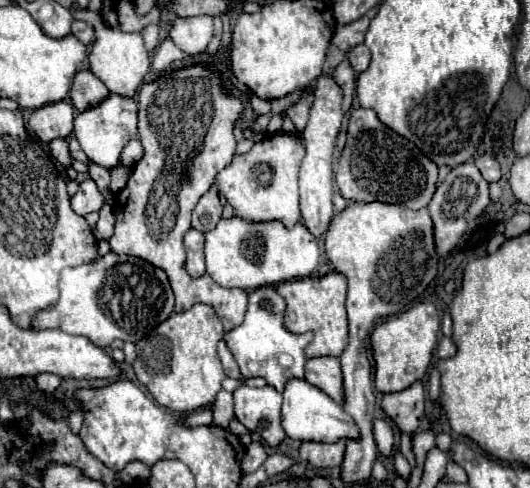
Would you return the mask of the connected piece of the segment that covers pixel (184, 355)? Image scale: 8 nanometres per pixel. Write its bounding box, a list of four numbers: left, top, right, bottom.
[136,304,224,412]

